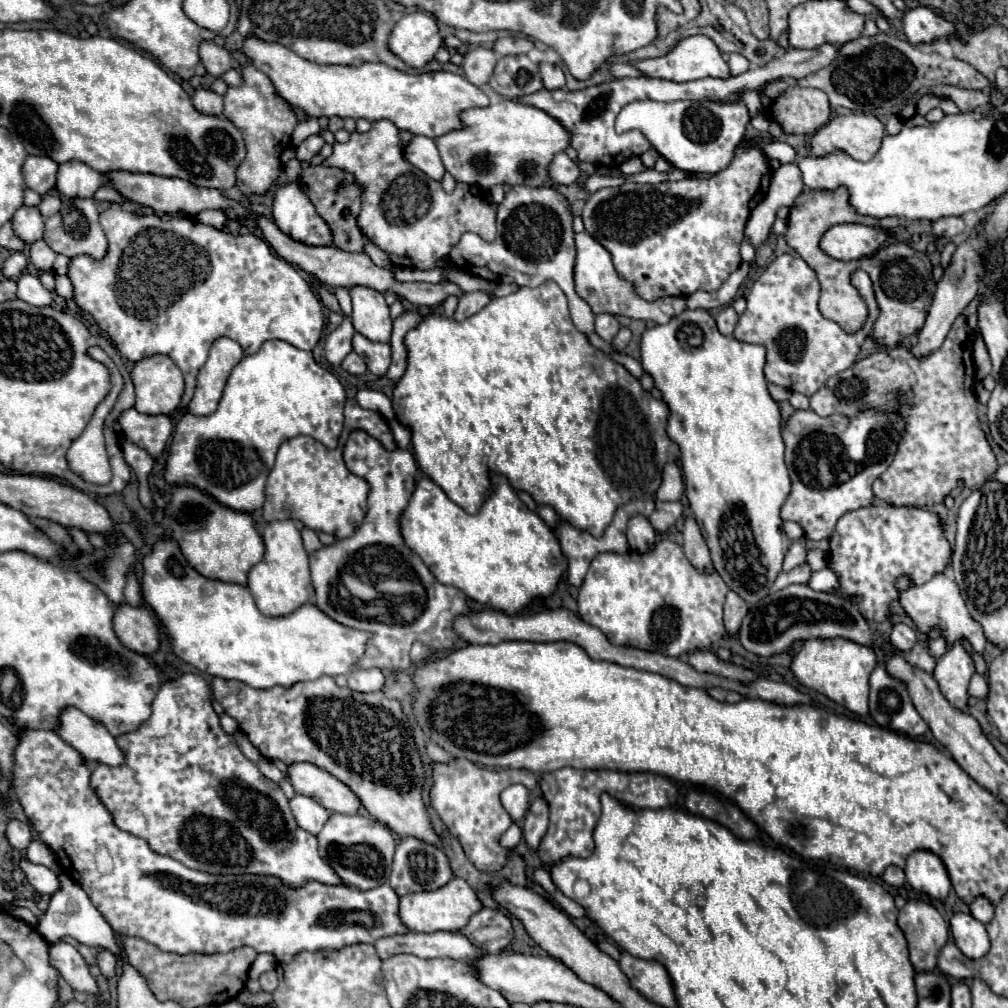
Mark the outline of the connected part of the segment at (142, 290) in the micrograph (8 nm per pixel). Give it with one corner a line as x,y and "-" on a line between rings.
116,202
100,214
100,224
108,238
104,260
92,260
90,256
70,258
66,276
72,280
74,300
80,308
92,314
124,358
138,362
142,356
150,354
170,356
186,380
180,406
186,406
192,400
198,370
206,362
212,342
220,336
236,340
244,354
256,354
266,340
284,340
302,350
312,350
318,344
324,326
320,300
314,296
310,284
300,276
300,272
284,258
272,254
272,248
256,234
232,236
206,226
196,218
162,220
156,214
136,216

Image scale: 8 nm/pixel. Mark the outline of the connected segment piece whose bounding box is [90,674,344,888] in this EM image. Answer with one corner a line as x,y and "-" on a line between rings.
182,674
176,680
168,680
162,684
162,688
158,690
154,702
152,702
152,714
146,722
142,722
134,732
122,734
116,738
120,750
124,752
124,764
120,766
106,766
106,764
96,764
90,776
90,784
96,792
96,796
100,798
100,802
108,808
108,812
114,818
114,824
124,830
130,832
138,838
144,838
150,848
158,854
166,854
182,864
186,864
188,868
200,870
200,872
208,872
208,874
260,874
260,876
276,876
280,882
288,884
288,888
300,888
308,882
320,882
320,884
330,884
330,886
340,886
344,884
340,880
340,876
336,876
336,872
332,872
332,868
328,868
328,864
324,864
324,860
318,854
318,840
314,834
304,832
288,806
288,798
284,796
284,792
280,790
280,786
268,778
262,778
262,774
258,772
256,764
250,762
240,748
236,746
234,738
230,734
226,734
220,728
218,722
218,714
212,708
212,694
210,694
210,686
206,684
206,680
198,674

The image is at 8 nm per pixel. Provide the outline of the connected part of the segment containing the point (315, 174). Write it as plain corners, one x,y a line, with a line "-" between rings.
308,166
300,174
300,186
306,192
306,196
312,200
318,216
328,224
328,228
332,232
332,246
336,246
344,252
364,252
366,236
360,232
360,228
356,224
356,218
360,214
362,188
360,188
360,184
356,184
354,176
340,168

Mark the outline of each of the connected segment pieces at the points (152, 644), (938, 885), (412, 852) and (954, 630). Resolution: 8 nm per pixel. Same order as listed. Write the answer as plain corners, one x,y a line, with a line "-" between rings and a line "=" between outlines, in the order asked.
118,606
114,612
114,632
128,650
142,656
150,656
160,648
160,632
148,608
=
916,850
906,860
906,880
918,892
928,894
930,898
944,900
952,888
948,870
940,856
928,850
=
402,838
394,852
392,862
392,874
390,874
390,886
398,896
412,894
412,892
424,892
424,890
436,890
452,880
452,868
444,854
444,850
422,842
418,838
=
940,572
932,580
920,584
920,586
912,584
908,580
908,576
900,576
896,580
896,590
898,590
898,600
900,600
902,608
912,618
912,622
918,626
920,632
928,634
932,626
940,626
942,632
944,632
944,638
948,640
948,646
952,646
960,638
966,638
976,654
980,654
984,650
984,646
986,646
988,640
986,640
986,636
982,632
982,626
970,616
970,612
966,608
966,602
964,602
964,598
960,594
958,584
948,574

